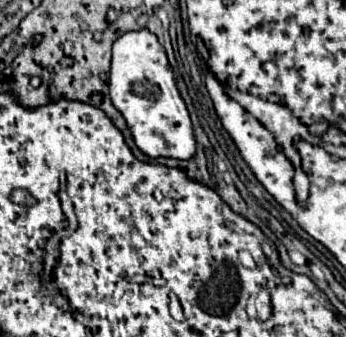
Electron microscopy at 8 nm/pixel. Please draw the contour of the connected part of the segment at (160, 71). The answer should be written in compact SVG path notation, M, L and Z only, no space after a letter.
M128 31L114 41L110 67L110 99L124 115L136 147L148 157L190 159L196 151L190 115L176 89L174 73L168 65L166 51L160 41L148 31Z

